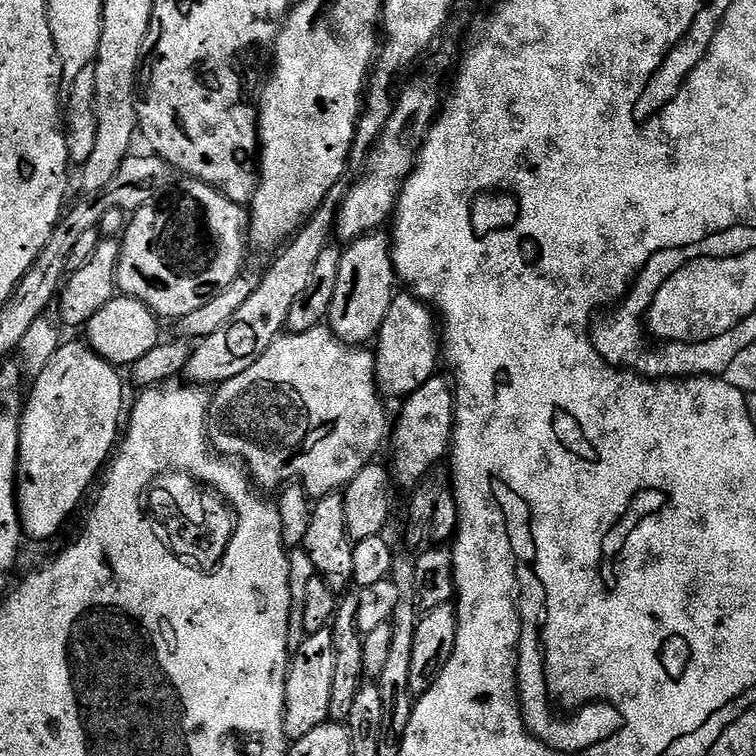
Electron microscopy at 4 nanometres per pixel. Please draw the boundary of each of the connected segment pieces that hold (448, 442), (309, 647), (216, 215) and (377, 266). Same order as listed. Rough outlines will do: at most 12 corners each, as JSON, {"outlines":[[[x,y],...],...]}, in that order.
{"outlines":[[[431,376],[390,432],[395,483],[415,486],[449,455],[454,388]],[[331,627],[295,649],[286,678],[289,741],[329,723]],[[184,178],[133,211],[117,289],[183,318],[245,271],[250,216]],[[377,230],[341,251],[326,324],[375,341],[398,291],[393,246]]]}

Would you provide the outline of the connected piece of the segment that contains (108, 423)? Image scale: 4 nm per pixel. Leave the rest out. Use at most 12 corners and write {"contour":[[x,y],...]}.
{"contour":[[87,343],[35,373],[20,522],[58,535],[118,444],[124,384]]}

